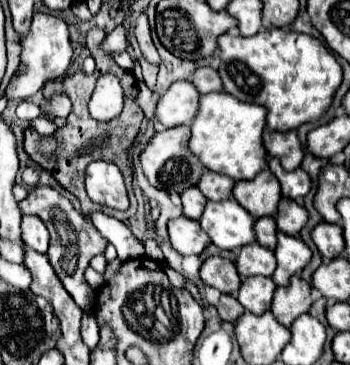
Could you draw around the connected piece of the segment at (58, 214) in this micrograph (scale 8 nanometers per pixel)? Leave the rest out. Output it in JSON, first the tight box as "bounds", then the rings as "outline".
{"bounds":[20,186,108,310],"outline":[[[36,186],[36,188],[32,188],[28,198],[24,198],[20,202],[20,212],[26,214],[26,210],[28,210],[28,214],[38,216],[46,224],[46,228],[50,232],[48,260],[50,260],[56,276],[64,284],[66,292],[74,298],[74,302],[82,310],[92,308],[94,306],[94,294],[92,294],[92,290],[88,288],[88,284],[84,280],[84,270],[88,268],[88,262],[96,254],[104,254],[108,242],[98,234],[98,230],[94,228],[94,224],[86,216],[76,212],[76,208],[72,206],[72,202],[68,198],[64,198],[62,194],[58,194],[50,186]]]}

